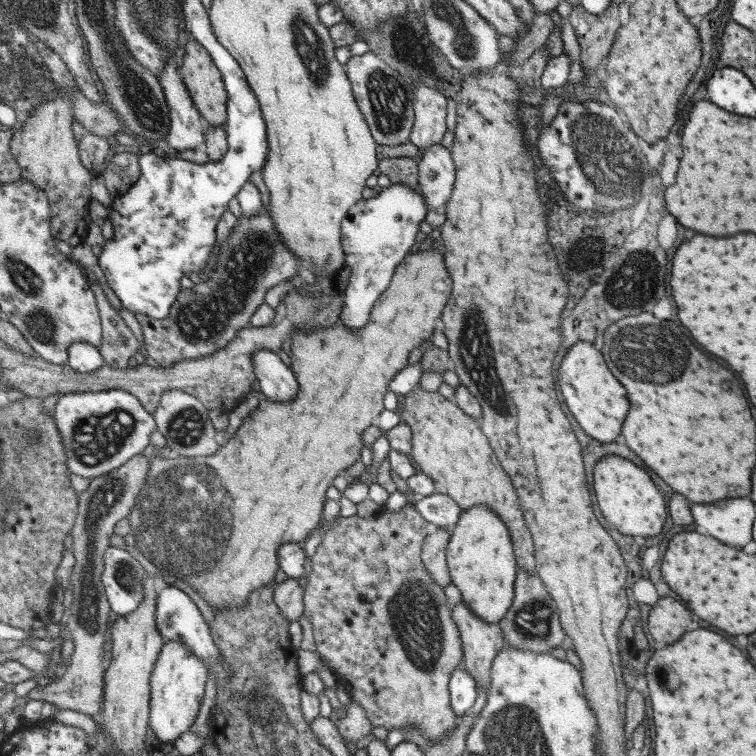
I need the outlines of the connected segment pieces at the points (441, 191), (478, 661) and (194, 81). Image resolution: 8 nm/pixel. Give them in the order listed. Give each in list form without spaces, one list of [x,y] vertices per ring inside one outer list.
[[[435,144],[424,151],[419,158],[420,185],[431,208],[446,206],[456,183],[456,164],[452,149]]]
[[[465,601],[456,604],[452,616],[464,643],[464,667],[479,685],[489,691],[493,663],[507,646],[505,634],[500,624],[489,624],[481,620]]]
[[[193,38],[187,39],[184,50],[186,53],[184,54],[181,74],[194,103],[204,116],[205,122],[211,125],[227,124],[228,89],[224,83],[224,76],[221,70],[217,68],[212,54],[208,51],[208,48],[205,48],[203,44],[193,40]]]

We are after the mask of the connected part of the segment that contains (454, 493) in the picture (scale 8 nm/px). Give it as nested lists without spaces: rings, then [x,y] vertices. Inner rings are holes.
[[[418,386],[405,396],[400,420],[401,424],[409,426],[414,432],[411,457],[416,466],[435,481],[436,492],[451,496],[463,511],[485,504],[497,512],[497,516],[512,532],[519,569],[535,571],[536,545],[532,529],[525,520],[525,512],[521,508],[512,477],[500,463],[481,421],[469,416],[457,402],[447,400],[441,392],[428,392]]]

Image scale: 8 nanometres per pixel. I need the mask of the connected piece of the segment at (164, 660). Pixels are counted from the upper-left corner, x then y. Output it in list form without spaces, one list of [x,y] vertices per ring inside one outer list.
[[[166,641],[153,671],[153,700],[150,710],[150,726],[163,743],[175,743],[184,732],[195,724],[207,688],[206,662],[199,658],[184,642]]]

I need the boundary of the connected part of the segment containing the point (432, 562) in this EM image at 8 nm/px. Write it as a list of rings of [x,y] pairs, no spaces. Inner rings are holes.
[[[441,527],[428,535],[422,556],[431,576],[444,588],[452,582],[451,571],[447,562],[450,533],[451,530]]]

